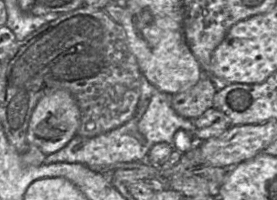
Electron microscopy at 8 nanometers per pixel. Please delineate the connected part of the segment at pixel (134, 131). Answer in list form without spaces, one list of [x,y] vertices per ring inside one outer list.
[[[141,73],[141,93],[134,116],[125,124],[104,134],[85,137],[76,134],[65,147],[46,156],[43,164],[58,162],[80,163],[93,171],[106,173],[116,163],[131,163],[147,160],[151,147],[159,142],[173,145],[177,131],[184,130],[194,135],[193,120],[180,116],[172,107],[173,95],[160,91]]]

